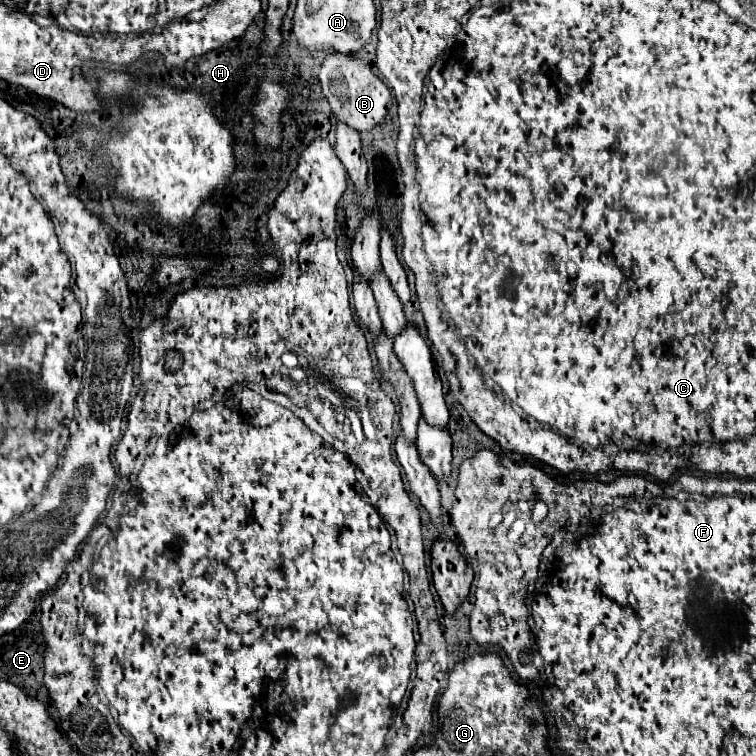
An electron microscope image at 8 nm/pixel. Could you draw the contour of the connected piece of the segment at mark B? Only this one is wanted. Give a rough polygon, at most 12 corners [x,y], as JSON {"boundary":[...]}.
{"boundary":[[329,52],[319,84],[337,120],[367,132],[391,92],[357,54]]}

